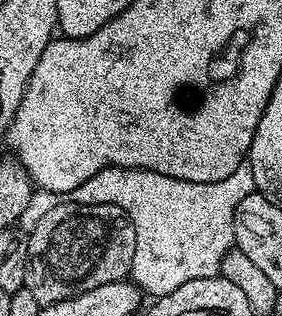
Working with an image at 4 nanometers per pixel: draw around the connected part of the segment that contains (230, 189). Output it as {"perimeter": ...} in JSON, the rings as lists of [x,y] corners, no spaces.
{"perimeter":[[[249,162],[238,166],[236,173],[224,177],[224,181],[215,183],[180,181],[135,167],[106,167],[62,196],[55,191],[35,190],[24,213],[20,213],[17,226],[30,232],[48,209],[56,209],[62,202],[116,205],[124,209],[136,229],[136,253],[132,253],[129,278],[147,296],[157,297],[188,285],[188,281],[219,278],[224,257],[235,246],[233,221],[237,206],[254,192]]]}

